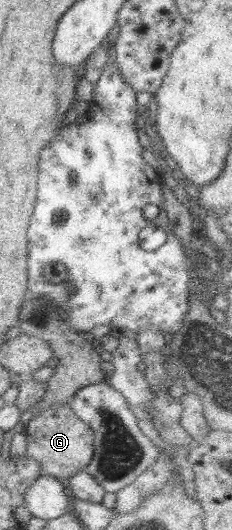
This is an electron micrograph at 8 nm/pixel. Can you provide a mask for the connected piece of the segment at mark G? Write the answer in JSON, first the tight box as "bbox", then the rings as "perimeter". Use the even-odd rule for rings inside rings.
{"bbox":[26,405,93,480],"perimeter":[[[52,405],[28,422],[26,435],[26,457],[33,458],[40,465],[42,475],[50,475],[58,480],[68,480],[77,472],[84,471],[93,455],[93,430],[80,420],[68,405]]]}

